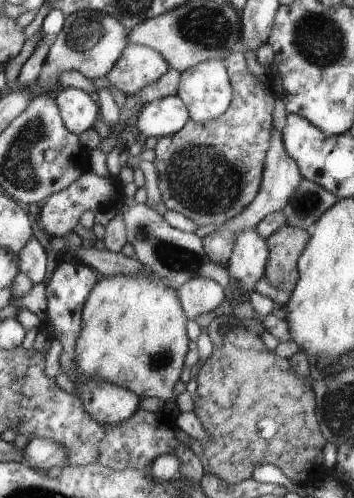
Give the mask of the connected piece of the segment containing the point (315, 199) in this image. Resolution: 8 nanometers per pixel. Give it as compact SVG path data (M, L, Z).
M302 178L290 202L280 208L280 214L286 216L286 225L311 231L313 224L338 200L338 196L334 196L323 186Z

